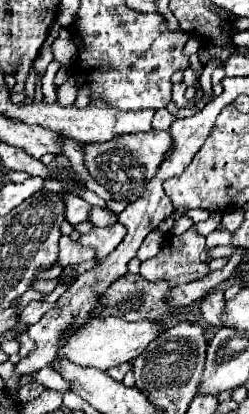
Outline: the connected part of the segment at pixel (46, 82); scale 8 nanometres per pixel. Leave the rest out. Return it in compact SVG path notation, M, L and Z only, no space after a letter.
M52 61L45 72L45 75L42 78L42 92L43 92L43 100L45 104L52 104L57 100L57 91L54 86L54 77L57 71L61 68L61 65Z

